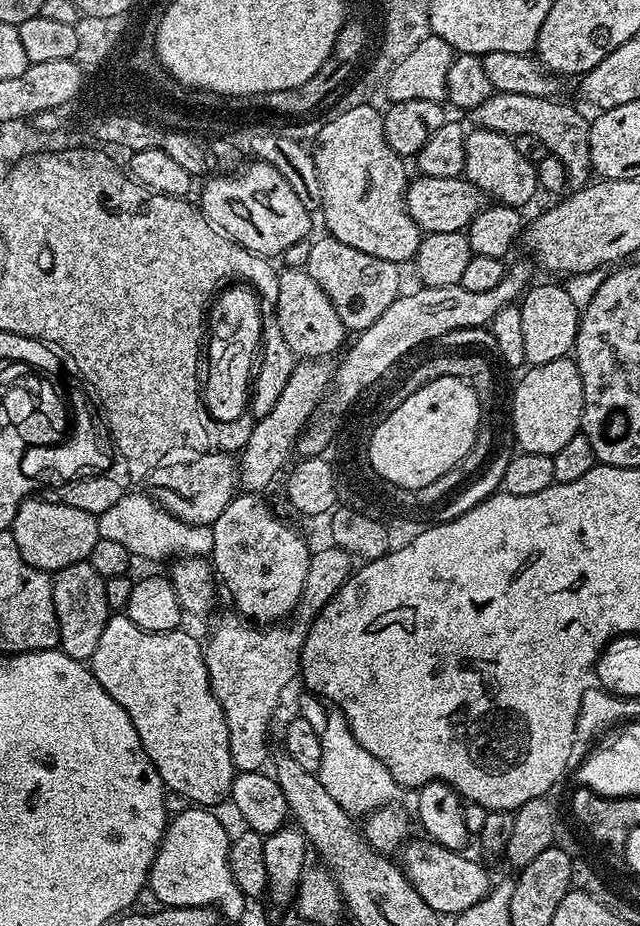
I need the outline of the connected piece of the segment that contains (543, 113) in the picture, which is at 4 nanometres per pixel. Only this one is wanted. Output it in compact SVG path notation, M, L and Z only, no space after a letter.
M493 91L482 106L471 109L472 124L477 128L494 130L503 136L518 137L522 134L534 134L546 142L548 155L558 158L562 166L566 166L568 188L577 190L593 179L592 163L590 162L590 130L589 117L584 117L576 108L563 104L560 98L535 96L534 94L506 94Z

